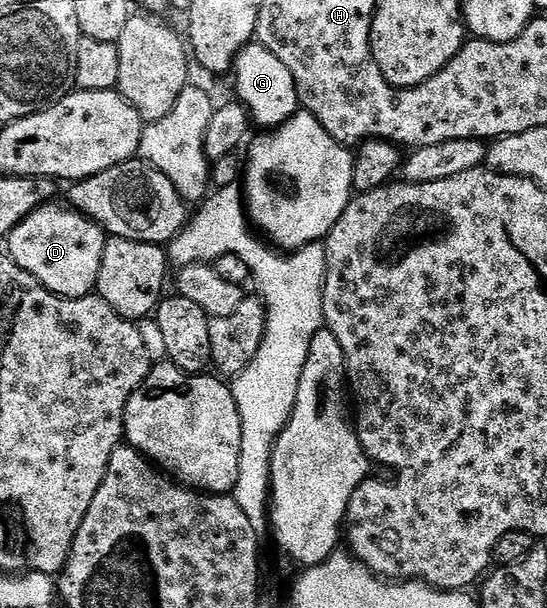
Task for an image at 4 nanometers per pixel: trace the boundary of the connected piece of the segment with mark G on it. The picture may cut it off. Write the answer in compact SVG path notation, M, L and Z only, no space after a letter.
M257 40L252 41L235 57L234 78L234 97L243 104L256 127L274 128L299 113L301 107L293 72L289 72L289 68L285 68L285 64L281 64L281 60L277 60L277 56L273 56L273 52L269 52L269 48Z

